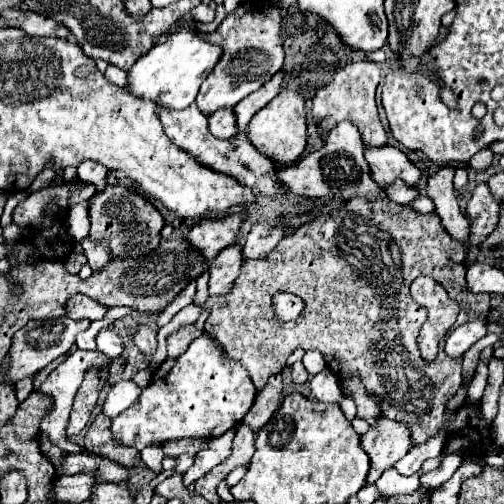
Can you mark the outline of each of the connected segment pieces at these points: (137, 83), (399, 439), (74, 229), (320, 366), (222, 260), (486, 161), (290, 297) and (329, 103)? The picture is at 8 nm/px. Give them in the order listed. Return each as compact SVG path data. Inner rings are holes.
M184 16L176 24L176 28L168 34L166 42L154 46L146 56L142 56L130 68L126 90L172 110L188 108L196 100L202 80L206 80L208 72L212 72L220 56L222 56L222 46L208 42L206 36L198 30L196 20Z
M388 418L378 420L378 424L362 436L362 448L370 456L368 484L374 484L386 468L394 466L410 450L410 446L410 430L406 424Z
M84 200L72 206L65 219L68 234L74 241L81 241L89 233L88 203L88 200Z
M318 350L306 351L302 358L302 363L312 376L318 374L326 367L323 355Z
M232 244L224 248L212 262L210 262L210 296L222 296L230 292L234 286L234 280L238 278L240 266L244 262L242 256L242 246Z
M486 148L486 150L480 150L470 162L468 162L468 166L472 168L472 170L486 170L488 166L490 166L490 162L492 162L492 158L494 158L494 154L492 154L492 150L490 148Z
M282 292L282 294L274 296L274 310L280 320L296 320L298 314L302 312L302 308L304 308L304 302L294 294Z
M362 60L362 62L352 62L340 68L330 84L320 88L316 96L312 98L312 116L322 132L328 132L334 124L342 120L350 120L358 126L360 136L366 146L384 146L388 144L386 130L382 128L382 122L378 118L378 108L376 108L376 86L380 82L380 68L372 60Z

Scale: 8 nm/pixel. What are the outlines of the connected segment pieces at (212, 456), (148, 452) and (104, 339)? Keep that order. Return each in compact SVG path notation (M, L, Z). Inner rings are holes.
M230 430L230 432L226 432L226 434L222 434L222 436L214 438L214 440L210 440L210 442L206 444L206 448L202 448L202 450L198 452L194 466L188 468L186 474L184 474L184 484L186 484L186 486L188 486L190 482L198 480L200 476L204 476L206 472L210 472L214 466L222 464L222 462L232 454L234 434L236 434L236 430Z
M150 446L150 448L144 448L140 452L144 464L154 472L154 474L160 474L162 472L162 458L164 458L164 452L162 452L162 446Z
M102 330L98 334L96 342L98 342L98 350L104 352L106 356L110 356L110 358L118 358L124 352L124 348L126 348L122 338L114 330Z

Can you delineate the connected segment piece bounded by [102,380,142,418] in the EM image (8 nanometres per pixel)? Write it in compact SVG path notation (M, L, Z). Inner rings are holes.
M134 380L118 382L118 384L110 390L110 394L106 396L106 402L104 402L104 406L102 406L102 408L104 408L104 414L110 416L110 418L118 416L122 410L126 410L128 406L132 406L132 404L138 400L140 392L142 392L142 388L140 388Z

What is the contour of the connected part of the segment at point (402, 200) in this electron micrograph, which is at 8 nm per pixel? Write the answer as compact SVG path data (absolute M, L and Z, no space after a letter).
M396 180L394 184L390 184L390 188L384 190L386 198L400 204L400 206L408 206L410 202L414 202L418 198L418 188L410 188L408 184L402 184L402 180Z

